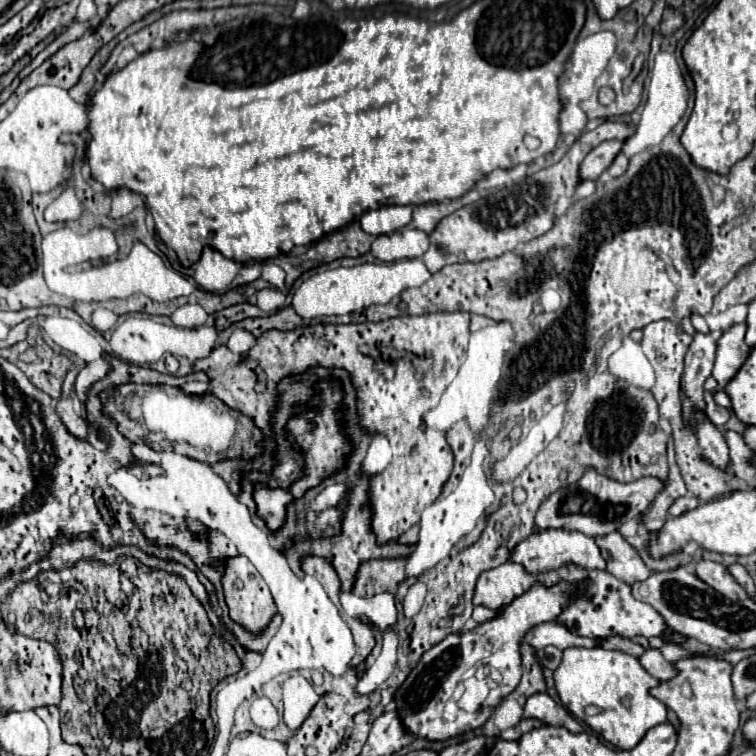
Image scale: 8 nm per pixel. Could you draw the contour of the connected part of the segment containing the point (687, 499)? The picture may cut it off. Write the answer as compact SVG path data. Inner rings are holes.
M686 494L686 496L680 496L670 508L668 508L668 514L670 516L680 516L682 512L688 512L688 510L694 510L698 506L698 500L694 498L694 496L690 496L690 494Z

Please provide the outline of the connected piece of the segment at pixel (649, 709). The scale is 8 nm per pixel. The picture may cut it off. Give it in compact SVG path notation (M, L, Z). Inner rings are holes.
M602 646L566 648L560 666L554 670L554 682L570 714L582 718L594 732L620 750L634 748L650 728L666 722L666 706L648 694L658 680L630 654L604 650ZM592 708L596 708L596 712L592 712Z

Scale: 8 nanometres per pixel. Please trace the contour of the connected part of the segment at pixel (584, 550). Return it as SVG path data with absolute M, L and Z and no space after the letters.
M546 528L546 530L536 530L528 538L524 538L520 544L514 546L510 552L510 562L522 564L528 574L542 574L548 570L558 570L562 566L574 564L584 570L604 570L606 562L602 560L598 546L594 544L592 538L584 536L582 532L572 532L572 530L562 530L562 528Z

